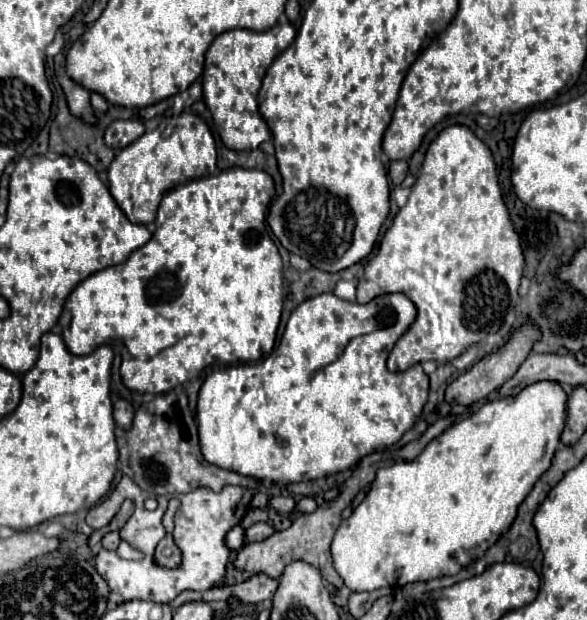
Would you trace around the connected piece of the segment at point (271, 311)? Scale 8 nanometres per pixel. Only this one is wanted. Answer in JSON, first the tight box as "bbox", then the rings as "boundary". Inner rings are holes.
{"bbox":[59,167,284,393],"boundary":[[[233,167],[233,169],[222,170],[215,175],[193,179],[193,181],[187,181],[187,183],[171,189],[169,193],[165,193],[165,197],[159,205],[159,211],[157,211],[157,219],[155,219],[157,229],[155,229],[153,237],[143,247],[133,251],[125,263],[113,265],[113,267],[107,267],[107,269],[101,269],[101,271],[89,275],[89,279],[81,281],[73,289],[69,299],[65,301],[65,309],[59,319],[59,325],[63,329],[63,341],[65,341],[67,349],[73,355],[89,355],[101,345],[119,347],[121,357],[123,357],[123,363],[121,363],[123,383],[127,389],[139,391],[139,393],[165,393],[165,391],[173,389],[175,385],[185,383],[187,379],[195,377],[199,371],[203,371],[207,365],[211,365],[213,359],[221,359],[225,363],[237,363],[237,361],[251,363],[251,361],[259,361],[259,359],[267,357],[274,348],[284,299],[282,258],[265,227],[265,211],[273,197],[275,197],[273,177],[263,170],[243,169],[243,167]]]}

